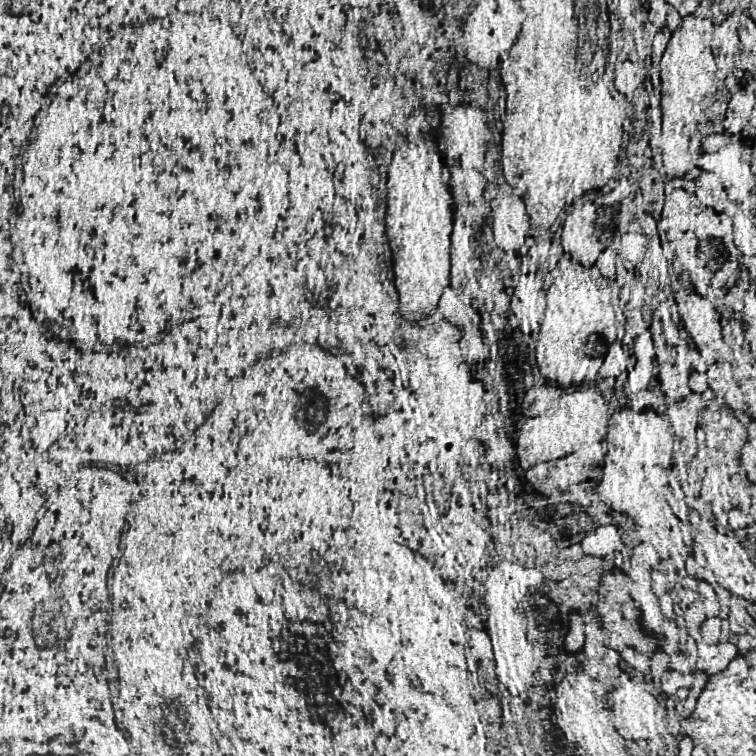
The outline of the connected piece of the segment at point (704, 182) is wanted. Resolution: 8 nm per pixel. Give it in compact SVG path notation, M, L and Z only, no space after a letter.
M700 172L694 184L696 184L696 198L704 206L714 210L724 208L724 190L718 176L712 176L712 172Z

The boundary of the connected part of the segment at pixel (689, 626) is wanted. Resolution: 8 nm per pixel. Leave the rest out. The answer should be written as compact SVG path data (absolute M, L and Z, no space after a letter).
M690 604L688 608L684 608L684 622L686 622L686 632L692 636L692 638L698 638L698 632L700 632L700 626L702 622L706 620L704 612L700 606L696 604Z

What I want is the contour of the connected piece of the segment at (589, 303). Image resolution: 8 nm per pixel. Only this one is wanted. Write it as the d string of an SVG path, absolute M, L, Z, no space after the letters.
M564 268L548 288L546 300L546 316L536 342L536 354L544 360L546 376L562 382L594 378L620 328L610 292L602 288L586 270Z

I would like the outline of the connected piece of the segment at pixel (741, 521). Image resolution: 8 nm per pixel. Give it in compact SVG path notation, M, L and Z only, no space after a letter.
M730 510L726 514L726 528L728 530L740 530L746 526L746 516L740 510Z

